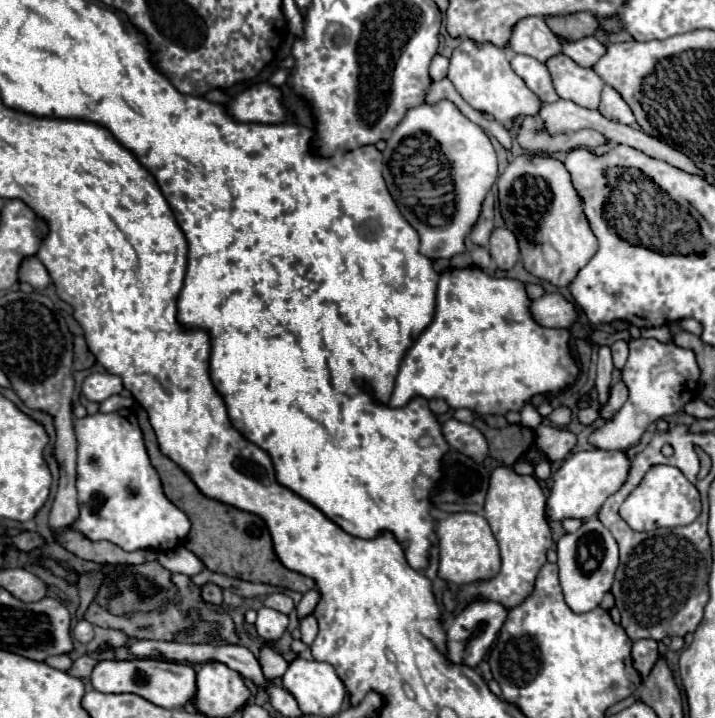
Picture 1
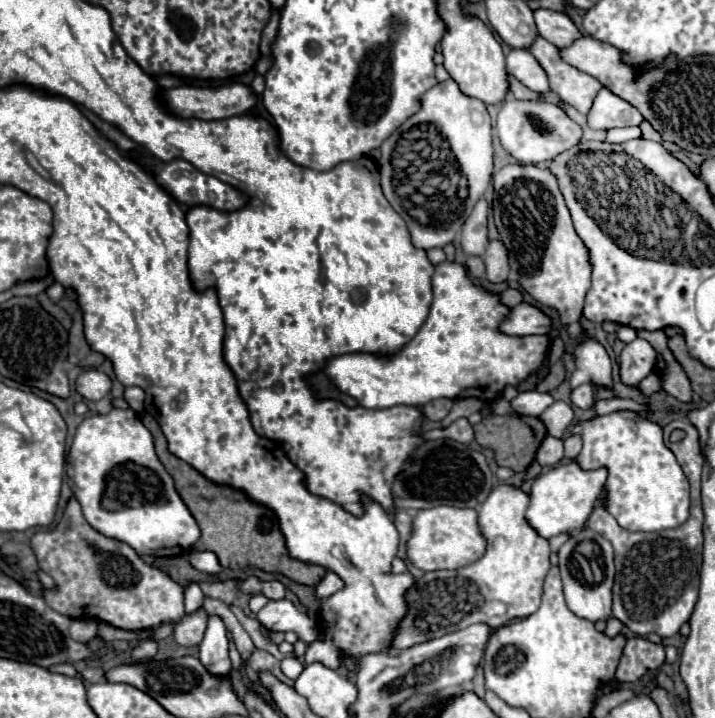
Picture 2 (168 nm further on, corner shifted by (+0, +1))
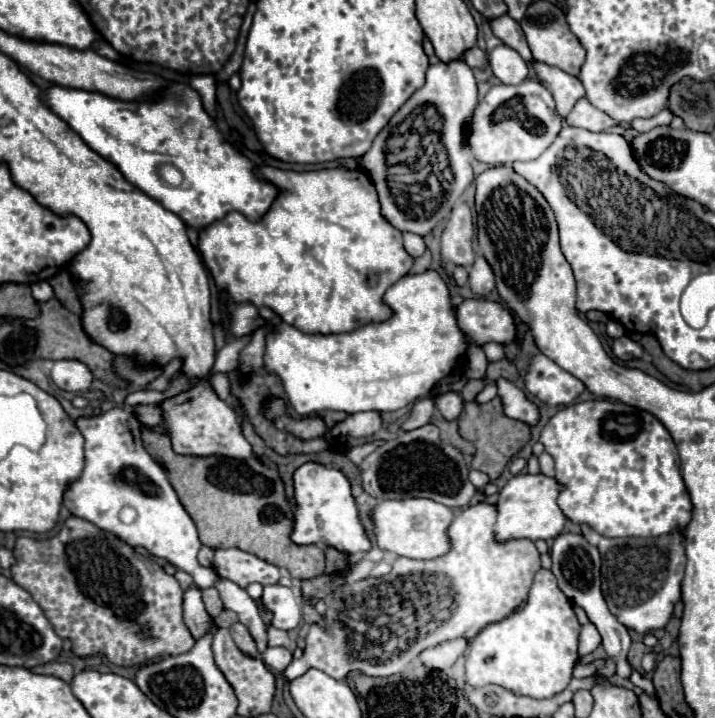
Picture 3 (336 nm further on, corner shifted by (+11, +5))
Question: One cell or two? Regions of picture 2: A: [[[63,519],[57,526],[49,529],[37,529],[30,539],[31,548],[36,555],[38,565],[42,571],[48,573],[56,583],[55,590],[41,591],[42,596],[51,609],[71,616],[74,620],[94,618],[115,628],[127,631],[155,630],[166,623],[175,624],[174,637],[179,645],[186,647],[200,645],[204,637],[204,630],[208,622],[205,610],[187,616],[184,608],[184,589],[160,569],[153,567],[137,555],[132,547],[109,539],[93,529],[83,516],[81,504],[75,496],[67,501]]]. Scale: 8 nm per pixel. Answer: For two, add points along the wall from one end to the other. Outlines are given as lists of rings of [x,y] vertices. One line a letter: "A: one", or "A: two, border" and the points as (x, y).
A: one

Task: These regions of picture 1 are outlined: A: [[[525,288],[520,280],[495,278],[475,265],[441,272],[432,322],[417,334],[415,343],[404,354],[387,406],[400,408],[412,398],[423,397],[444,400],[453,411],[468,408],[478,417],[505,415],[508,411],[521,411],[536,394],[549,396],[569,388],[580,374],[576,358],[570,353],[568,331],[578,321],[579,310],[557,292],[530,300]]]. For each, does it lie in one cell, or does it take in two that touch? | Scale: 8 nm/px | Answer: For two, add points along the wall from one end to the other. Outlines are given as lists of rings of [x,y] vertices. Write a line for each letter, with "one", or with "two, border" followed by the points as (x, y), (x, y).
A: two, border (530, 300), (528, 311), (536, 322), (545, 327), (567, 329)

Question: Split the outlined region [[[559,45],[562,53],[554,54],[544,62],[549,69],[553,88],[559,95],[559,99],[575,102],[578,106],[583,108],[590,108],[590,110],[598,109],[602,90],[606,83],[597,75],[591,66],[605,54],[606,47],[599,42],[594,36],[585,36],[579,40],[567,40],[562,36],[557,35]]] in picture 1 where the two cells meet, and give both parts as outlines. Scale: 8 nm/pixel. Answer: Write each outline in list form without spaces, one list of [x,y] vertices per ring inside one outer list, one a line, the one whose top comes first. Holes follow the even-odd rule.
[[[557,35],[562,54],[572,58],[580,66],[591,68],[605,54],[606,47],[594,36],[585,36],[579,40],[567,40]]]
[[[554,54],[544,62],[559,99],[575,102],[583,108],[598,109],[606,83],[592,68],[580,66],[565,54]]]

